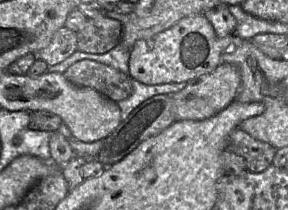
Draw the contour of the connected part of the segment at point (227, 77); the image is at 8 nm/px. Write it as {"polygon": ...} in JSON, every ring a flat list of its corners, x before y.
{"polygon":[[220,63,214,71,188,82,185,88,172,95,174,119,204,120,214,116,235,100,240,85,239,69,229,63]]}

